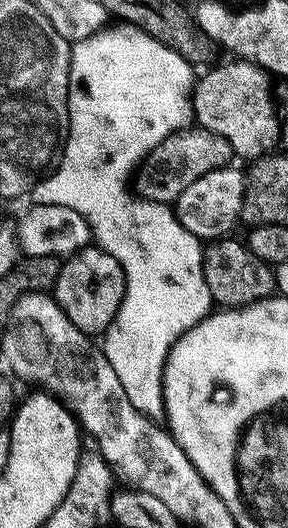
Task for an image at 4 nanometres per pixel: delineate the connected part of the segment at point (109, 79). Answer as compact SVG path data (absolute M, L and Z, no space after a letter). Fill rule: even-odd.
M112 27L83 41L73 42L70 51L70 94L68 95L68 103L70 104L70 132L66 135L64 148L61 150L60 160L57 162L57 165L59 164L58 170L55 173L47 172L45 176L35 181L34 188L28 194L29 200L35 205L55 204L57 206L72 207L73 211L78 211L90 225L92 237L96 242L97 248L115 257L122 265L122 270L126 272L126 294L122 300L122 306L118 312L117 319L114 320L114 324L106 330L104 334L106 342L101 342L100 348L105 353L108 363L112 363L116 375L120 375L120 383L124 387L124 395L130 400L132 407L136 407L136 411L143 413L147 419L158 419L154 417L159 416L161 418L163 416L166 361L169 360L171 350L174 349L183 335L194 325L200 324L211 312L212 298L208 291L208 283L204 279L204 271L202 270L204 245L200 238L192 231L188 231L183 227L181 222L178 221L177 212L169 204L160 201L139 199L133 192L127 191L125 193L122 188L125 185L127 188L128 178L131 176L131 173L151 149L155 149L168 135L172 135L178 129L187 128L191 124L192 101L190 96L192 93L192 77L190 81L190 69L192 69L191 62L183 59L179 53L173 52L165 41L151 37L149 33L143 33L141 29L133 27L122 27L122 30L113 29Z

